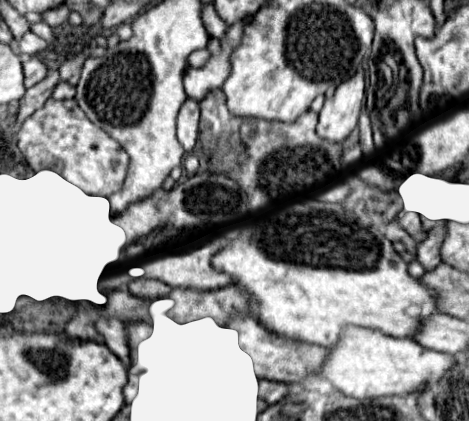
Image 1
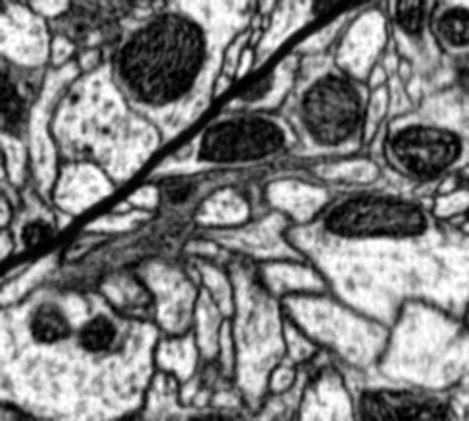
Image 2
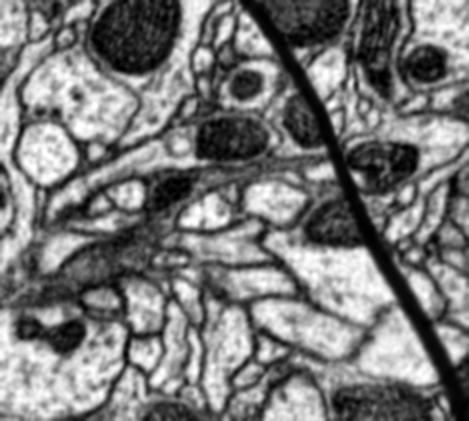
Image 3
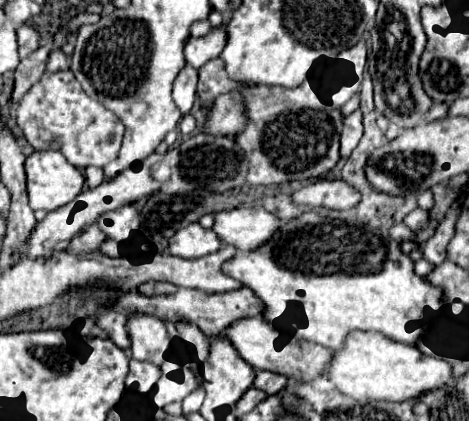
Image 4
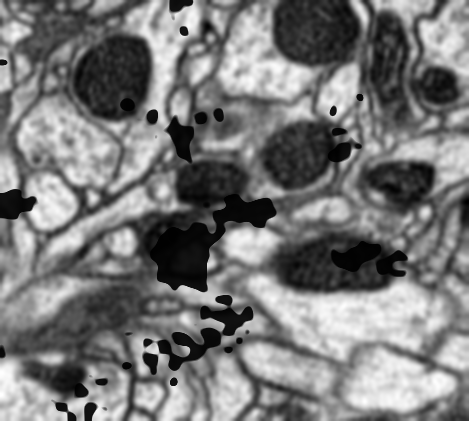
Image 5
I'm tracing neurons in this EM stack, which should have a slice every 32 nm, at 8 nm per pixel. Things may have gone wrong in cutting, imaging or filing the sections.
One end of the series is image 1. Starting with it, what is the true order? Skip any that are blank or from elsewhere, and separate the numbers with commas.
1, 4, 5, 3, 2

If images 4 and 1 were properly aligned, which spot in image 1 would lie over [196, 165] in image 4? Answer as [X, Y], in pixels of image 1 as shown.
[201, 202]

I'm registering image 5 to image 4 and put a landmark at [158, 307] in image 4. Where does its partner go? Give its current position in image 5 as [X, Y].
[161, 326]

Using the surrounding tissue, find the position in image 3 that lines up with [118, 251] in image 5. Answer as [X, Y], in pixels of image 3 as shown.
[124, 206]

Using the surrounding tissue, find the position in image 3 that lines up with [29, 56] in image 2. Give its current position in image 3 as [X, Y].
[6, 34]

